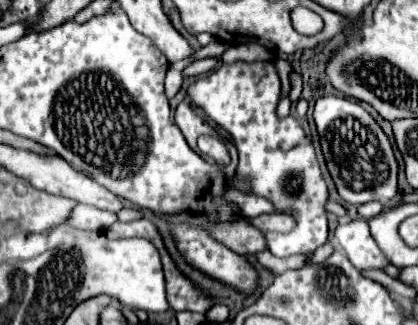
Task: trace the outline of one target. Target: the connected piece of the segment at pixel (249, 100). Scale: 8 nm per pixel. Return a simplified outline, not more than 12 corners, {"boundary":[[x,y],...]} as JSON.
{"boundary":[[274,61],[222,63],[188,87],[262,195],[296,217],[278,257],[328,237],[328,189]]}

